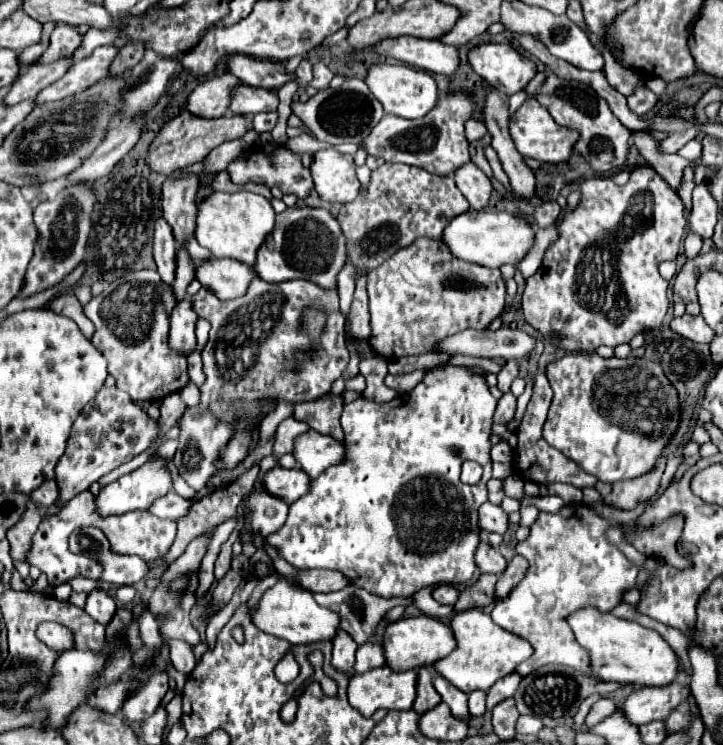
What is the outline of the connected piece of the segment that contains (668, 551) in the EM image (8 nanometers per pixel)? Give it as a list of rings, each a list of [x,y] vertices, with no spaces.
[[[672,517],[672,521],[666,521],[658,527],[638,529],[634,535],[630,535],[630,545],[634,545],[638,551],[646,551],[646,555],[662,555],[672,567],[686,567],[690,561],[680,557],[676,551],[680,529],[682,517]]]

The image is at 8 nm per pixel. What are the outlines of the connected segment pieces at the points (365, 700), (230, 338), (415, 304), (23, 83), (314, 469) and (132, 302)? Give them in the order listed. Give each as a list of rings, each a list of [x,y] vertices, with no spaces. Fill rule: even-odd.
[[[386,665],[354,675],[348,683],[348,703],[364,717],[376,709],[412,709],[416,697],[416,671],[394,673]]]
[[[254,279],[242,299],[222,303],[204,287],[192,297],[198,317],[212,325],[208,343],[202,349],[206,383],[200,387],[202,405],[198,409],[204,409],[214,399],[230,399],[244,405],[258,401],[258,397],[275,397],[290,403],[314,401],[328,393],[330,385],[342,375],[350,355],[342,335],[344,315],[338,305],[338,291],[320,289],[304,279],[278,283],[274,291],[280,295],[280,301],[272,301],[270,283]],[[304,309],[322,309],[328,315],[326,333],[316,345],[310,345],[300,333]]]
[[[420,237],[368,273],[368,297],[372,315],[370,347],[378,357],[392,361],[402,355],[422,355],[438,339],[468,327],[488,327],[504,311],[506,285],[500,269],[458,261],[438,239]]]
[[[72,55],[68,57],[60,57],[52,63],[32,63],[28,65],[28,71],[24,75],[18,77],[18,81],[12,83],[10,91],[4,97],[4,103],[14,105],[18,101],[36,97],[46,85],[58,81],[58,77],[62,77],[62,73],[66,73],[66,69],[72,65]]]
[[[310,429],[302,437],[296,437],[292,455],[298,461],[300,469],[310,479],[314,479],[318,477],[318,473],[322,473],[322,469],[328,469],[330,465],[342,461],[342,449],[344,449],[344,443],[334,441],[332,437],[314,433]]]
[[[144,269],[144,271],[134,271],[118,281],[110,283],[102,295],[94,297],[86,307],[84,313],[86,317],[94,323],[96,333],[92,337],[94,347],[106,357],[108,361],[108,373],[116,377],[116,387],[126,391],[132,401],[160,401],[172,393],[178,393],[186,383],[188,383],[188,355],[182,351],[176,351],[170,347],[168,337],[170,337],[170,313],[176,307],[176,297],[172,285],[164,283],[156,271]]]

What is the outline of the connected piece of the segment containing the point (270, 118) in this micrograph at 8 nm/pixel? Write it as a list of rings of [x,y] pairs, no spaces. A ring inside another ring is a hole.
[[[260,113],[260,115],[254,115],[254,129],[256,129],[256,133],[262,135],[266,131],[272,131],[274,125],[276,125],[276,119],[278,119],[276,113]]]

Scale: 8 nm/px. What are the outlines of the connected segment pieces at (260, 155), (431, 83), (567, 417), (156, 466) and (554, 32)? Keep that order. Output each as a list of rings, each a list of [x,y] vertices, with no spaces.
[[[258,145],[258,147],[250,147],[248,151],[240,153],[228,167],[226,167],[232,183],[236,185],[246,185],[246,183],[262,183],[262,185],[268,185],[270,189],[272,187],[280,187],[280,191],[284,195],[296,195],[300,201],[308,199],[310,191],[314,189],[314,181],[312,181],[312,175],[310,175],[310,169],[302,165],[300,161],[300,155],[292,153],[286,145],[278,145],[272,155],[264,153],[264,149]]]
[[[376,63],[366,73],[366,85],[372,91],[372,95],[382,103],[384,113],[394,113],[404,119],[420,119],[424,117],[438,99],[436,81],[428,71],[414,69],[410,65],[388,65],[388,63]]]
[[[568,353],[562,359],[552,361],[546,367],[546,375],[554,391],[548,419],[544,423],[544,439],[548,445],[576,461],[586,473],[604,483],[636,479],[650,473],[658,465],[664,447],[678,431],[682,419],[678,391],[668,381],[658,363],[634,355],[624,359],[606,359],[596,353]]]
[[[158,457],[154,461],[144,463],[142,467],[138,467],[136,471],[122,475],[118,481],[102,487],[100,495],[98,495],[98,513],[102,515],[113,515],[118,513],[126,513],[133,510],[150,509],[152,503],[166,495],[168,491],[172,491],[172,471],[168,469],[168,461]]]
[[[504,1],[502,3],[502,19],[500,19],[500,23],[508,31],[532,33],[534,37],[538,37],[550,49],[552,55],[556,55],[556,57],[572,63],[578,69],[604,71],[604,57],[602,57],[602,53],[590,43],[590,39],[586,37],[586,33],[576,23],[572,23],[566,15],[558,15],[556,17],[552,13],[546,13],[544,9],[522,5],[520,1]]]

